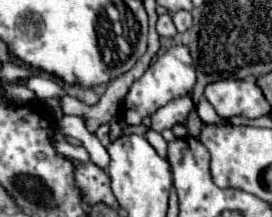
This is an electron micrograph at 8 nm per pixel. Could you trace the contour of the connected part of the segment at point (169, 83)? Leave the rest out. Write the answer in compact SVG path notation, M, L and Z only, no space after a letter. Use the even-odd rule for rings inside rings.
M173 44L165 54L153 62L147 72L133 82L129 94L123 100L123 110L121 114L129 124L143 124L157 108L165 106L165 102L187 94L195 84L195 70L193 70L193 58L189 54L189 48L185 44Z

